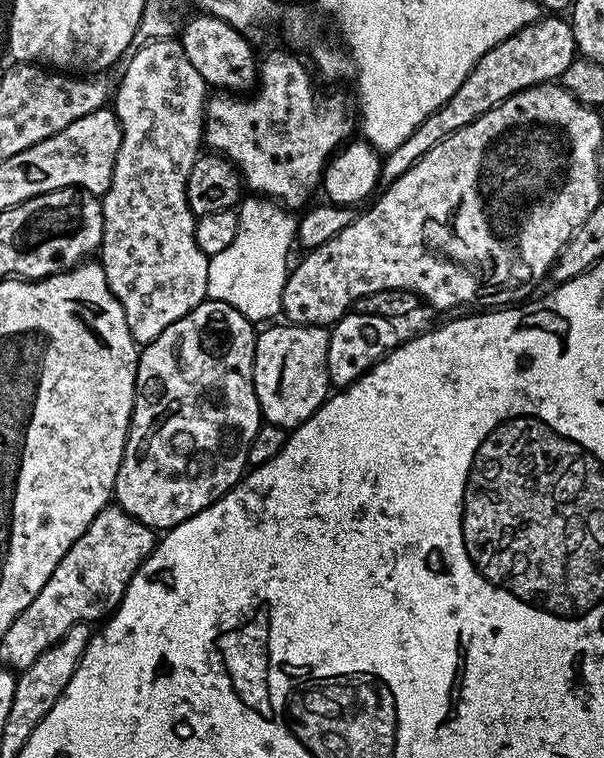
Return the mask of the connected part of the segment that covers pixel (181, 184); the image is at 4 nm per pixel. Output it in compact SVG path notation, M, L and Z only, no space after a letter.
M176 38L151 40L146 46L135 49L127 57L123 68L124 77L121 78L120 85L117 88L115 85L114 88L114 111L120 123L120 146L118 158L114 162L112 181L107 192L102 196L104 206L104 242L102 245L104 257L102 257L102 263L106 282L110 286L114 298L118 298L118 302L122 306L122 314L126 314L126 326L130 326L130 334L137 345L143 346L149 344L154 338L158 338L158 334L162 334L162 330L166 330L166 326L170 326L174 322L178 322L178 318L190 314L190 310L197 308L208 295L208 261L210 258L200 249L196 241L197 216L191 212L191 208L187 204L187 179L190 178L190 172L193 170L196 160L202 155L200 144L202 148L205 143L204 117L206 105L210 99L210 88L204 83L202 74L198 74L198 70L194 70L194 66L190 66L190 58L184 56L184 47Z

